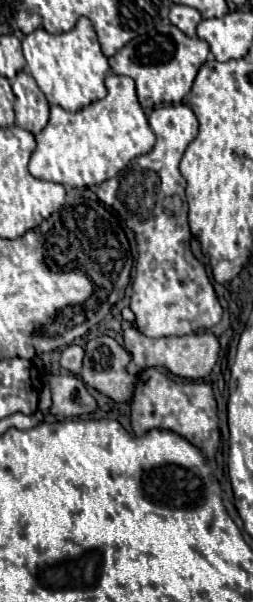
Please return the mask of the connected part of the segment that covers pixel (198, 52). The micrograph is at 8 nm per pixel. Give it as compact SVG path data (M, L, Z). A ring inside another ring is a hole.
M171 23L161 25L153 35L141 35L131 39L117 55L109 57L109 67L115 75L129 75L137 85L137 97L143 109L151 109L161 103L181 103L191 91L199 67L209 55L209 45L197 37L187 37Z

